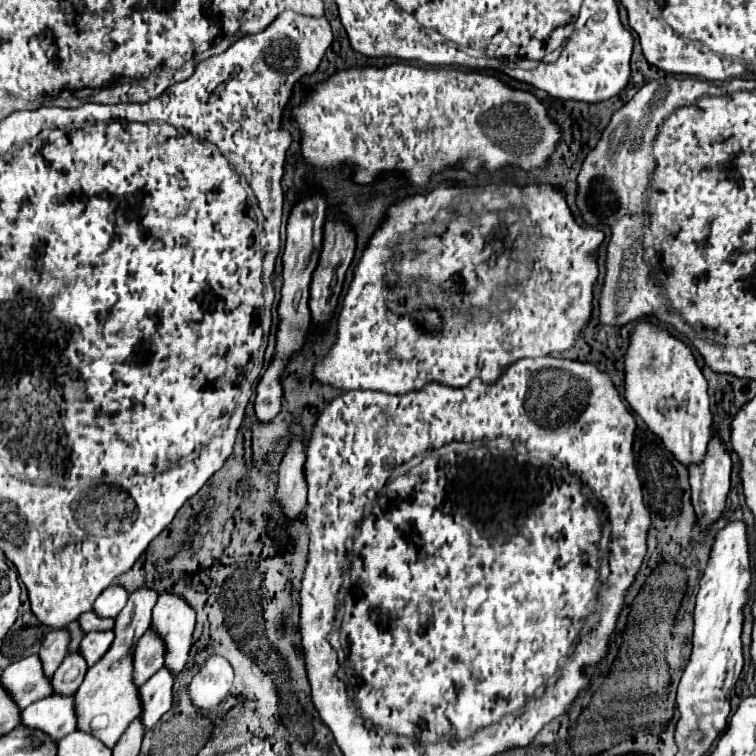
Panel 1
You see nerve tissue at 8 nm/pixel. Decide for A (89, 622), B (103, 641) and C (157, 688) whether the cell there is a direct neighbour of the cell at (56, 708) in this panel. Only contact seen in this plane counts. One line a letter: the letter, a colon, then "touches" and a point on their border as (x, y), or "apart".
A: apart
B: apart
C: apart

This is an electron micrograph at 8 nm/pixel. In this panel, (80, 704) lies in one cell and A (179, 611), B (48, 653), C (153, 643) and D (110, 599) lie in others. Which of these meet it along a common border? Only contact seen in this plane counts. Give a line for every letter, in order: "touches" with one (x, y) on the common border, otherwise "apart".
A: touches (151, 611)
B: apart
C: touches (133, 658)
D: touches (122, 607)

